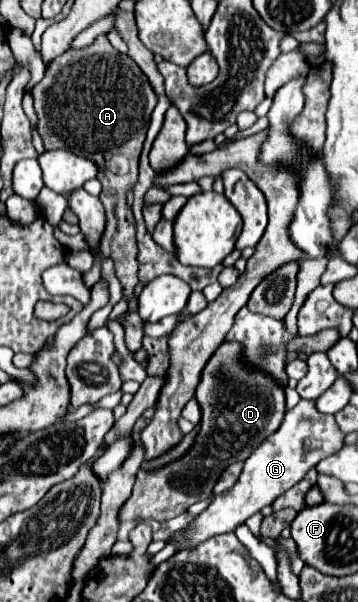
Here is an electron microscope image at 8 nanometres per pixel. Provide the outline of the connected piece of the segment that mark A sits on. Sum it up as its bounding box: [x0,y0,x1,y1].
[32,35,156,313]

